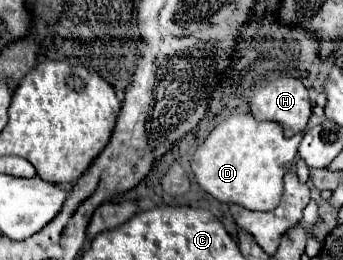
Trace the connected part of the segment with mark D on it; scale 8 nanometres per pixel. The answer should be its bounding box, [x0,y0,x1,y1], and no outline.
[191,114,303,212]

